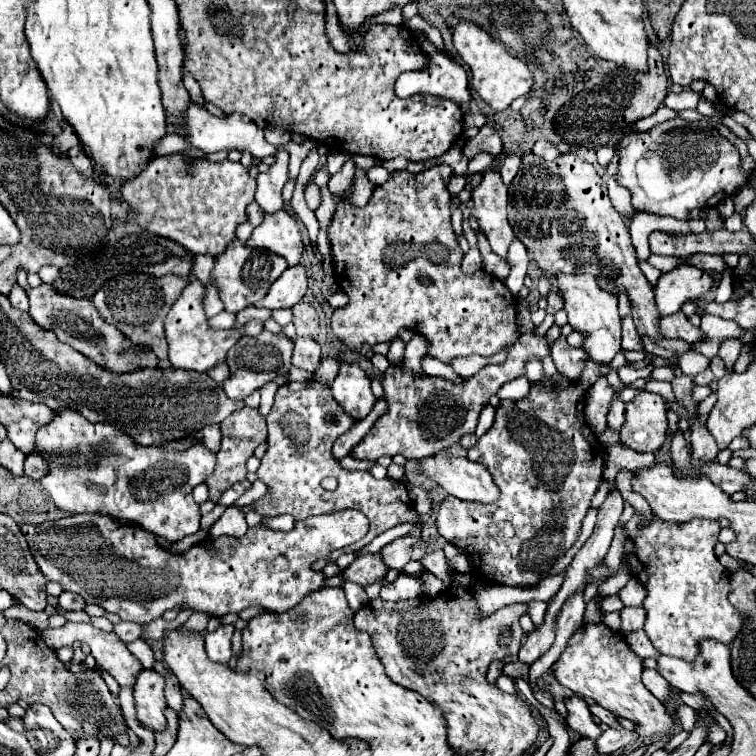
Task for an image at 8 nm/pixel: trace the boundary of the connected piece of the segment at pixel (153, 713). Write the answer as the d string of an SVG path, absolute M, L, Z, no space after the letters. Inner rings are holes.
M144 669L140 675L136 675L136 687L134 687L134 699L136 699L136 715L138 719L152 731L160 731L166 727L164 719L164 677L154 669Z

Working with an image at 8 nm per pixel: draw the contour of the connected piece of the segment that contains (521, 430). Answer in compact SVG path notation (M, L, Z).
M584 359L584 375L580 379L564 379L558 375L556 385L558 391L546 391L552 387L552 381L542 379L542 383L532 383L530 393L520 401L502 401L496 409L496 417L492 427L476 441L474 447L468 449L468 459L484 463L496 485L500 487L500 499L492 505L478 505L472 501L460 501L456 497L446 497L438 511L438 531L440 535L456 545L458 549L470 555L474 573L480 575L486 583L500 585L518 585L532 587L540 581L540 575L546 573L556 559L560 559L580 535L582 519L590 509L590 501L602 481L602 461L604 451L600 451L600 443L592 429L584 421L584 401L588 389L600 379L600 369L604 365L592 359Z

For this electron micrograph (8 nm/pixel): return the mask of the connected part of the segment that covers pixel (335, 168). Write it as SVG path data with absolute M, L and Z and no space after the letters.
M328 153L326 159L328 159L326 169L330 171L330 175L334 175L334 173L338 173L342 169L342 165L350 159L350 155L346 155L346 153Z

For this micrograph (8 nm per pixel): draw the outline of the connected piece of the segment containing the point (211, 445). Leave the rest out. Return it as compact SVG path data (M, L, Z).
M212 423L212 425L204 427L204 429L202 429L202 437L204 437L204 445L206 445L208 449L218 451L220 441L222 441L222 437L220 437L220 423Z

